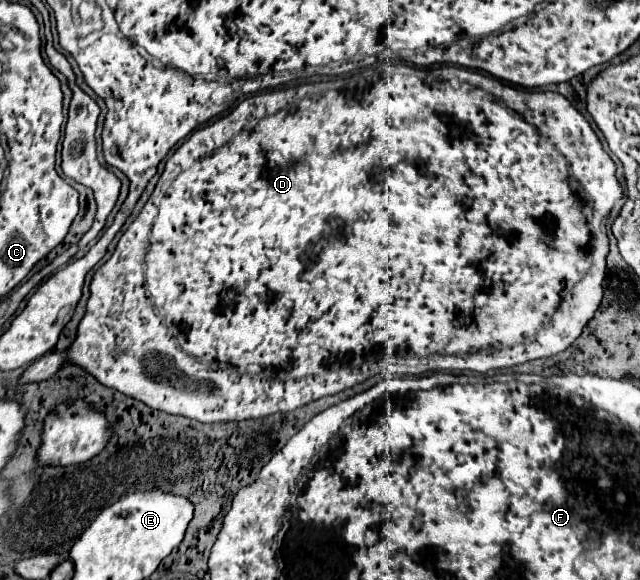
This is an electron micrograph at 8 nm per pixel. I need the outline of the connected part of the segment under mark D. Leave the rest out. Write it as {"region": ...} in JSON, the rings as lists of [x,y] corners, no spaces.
{"region":[[[375,64],[363,70],[357,70],[347,76],[339,76],[335,80],[321,80],[321,82],[307,82],[291,88],[271,90],[255,94],[247,100],[243,100],[237,108],[233,108],[227,116],[205,124],[203,128],[195,130],[191,138],[187,138],[177,152],[167,160],[165,170],[143,206],[141,214],[133,220],[133,224],[125,230],[125,234],[119,238],[119,244],[113,252],[113,256],[95,272],[91,280],[91,298],[87,302],[87,312],[77,328],[77,338],[71,344],[71,348],[65,354],[45,354],[43,358],[35,360],[19,378],[21,384],[31,382],[43,382],[51,378],[57,368],[63,364],[63,360],[71,360],[73,364],[79,364],[87,372],[91,372],[101,384],[115,388],[131,398],[137,398],[145,402],[151,408],[163,410],[167,414],[179,414],[187,416],[205,424],[213,422],[241,422],[241,420],[253,420],[253,418],[265,418],[277,412],[291,412],[295,408],[301,408],[309,402],[315,402],[323,396],[337,394],[341,390],[347,390],[355,384],[361,384],[363,380],[379,374],[385,368],[391,368],[399,374],[419,374],[419,372],[451,372],[459,374],[461,371],[470,370],[477,374],[487,374],[497,368],[509,368],[517,366],[529,360],[537,358],[549,358],[565,348],[569,348],[575,338],[583,332],[585,324],[593,318],[595,310],[601,304],[603,298],[603,278],[605,278],[605,258],[609,252],[609,238],[607,238],[607,226],[605,220],[613,208],[613,204],[623,196],[621,186],[615,178],[615,164],[609,158],[609,154],[603,150],[597,134],[589,126],[589,122],[571,106],[567,98],[563,98],[557,92],[539,92],[539,90],[519,90],[499,78],[493,78],[476,70],[461,70],[459,66],[439,66],[439,68],[417,68],[407,64]]]}

